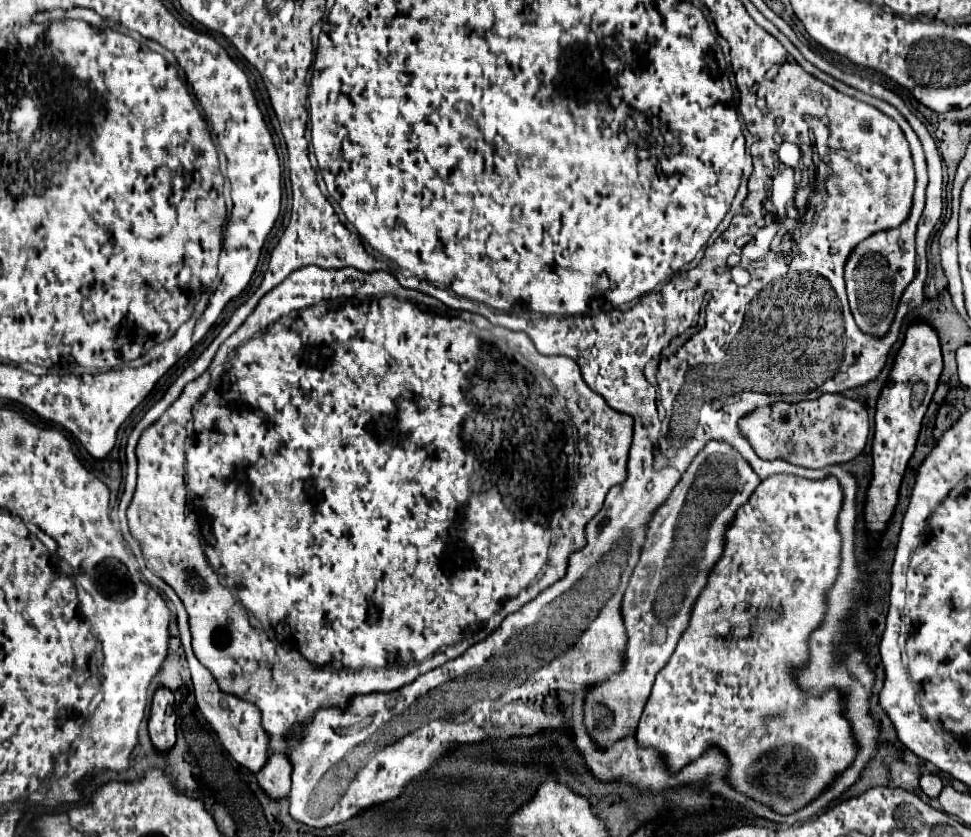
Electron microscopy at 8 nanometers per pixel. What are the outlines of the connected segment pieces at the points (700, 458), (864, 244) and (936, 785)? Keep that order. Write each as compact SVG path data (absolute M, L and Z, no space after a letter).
M711 441L711 445L705 445L705 449L689 465L687 473L681 477L669 501L665 501L655 511L655 517L647 529L647 541L645 541L639 565L635 567L633 577L623 597L623 617L625 617L625 627L629 635L629 645L625 651L627 667L623 673L605 679L601 685L595 685L585 701L585 725L591 737L599 745L609 745L609 743L615 743L617 739L623 739L635 733L643 705L651 693L655 675L665 667L665 663L673 655L677 641L687 629L693 605L697 597L701 595L701 591L705 589L709 573L713 571L715 563L725 551L723 535L727 533L729 525L735 521L737 509L749 501L751 493L757 489L759 483L761 481L755 475L755 471L743 461L743 457L739 457L739 453L735 453L735 449L731 449L729 445Z
M915 169L915 193L909 217L895 229L877 231L867 239L863 239L851 251L845 263L845 285L851 303L851 313L859 329L871 335L879 337L887 333L895 317L899 297L915 277L915 227L925 205L925 187L927 187L927 169Z
M923 775L923 777L921 777L921 789L923 789L929 797L937 797L937 795L941 793L941 787L943 787L943 783L941 783L939 775Z

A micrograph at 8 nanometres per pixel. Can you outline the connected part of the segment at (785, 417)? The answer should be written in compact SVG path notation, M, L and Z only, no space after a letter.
M823 393L811 401L777 401L757 407L739 419L739 431L745 435L753 451L767 461L783 459L791 465L821 469L851 461L863 451L869 435L869 417L859 401Z

